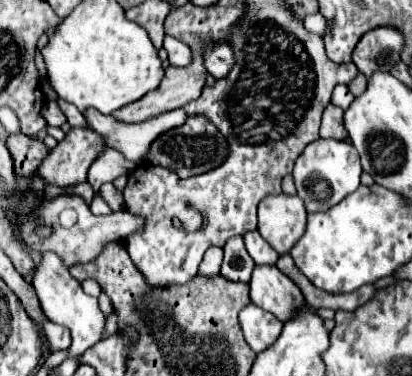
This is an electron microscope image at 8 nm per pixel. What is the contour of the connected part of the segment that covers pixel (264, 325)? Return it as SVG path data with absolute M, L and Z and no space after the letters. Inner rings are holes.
M249 304L239 312L239 322L243 336L255 354L269 348L279 338L283 328L281 320L277 320L275 316L271 316L271 312L265 312L255 304Z

